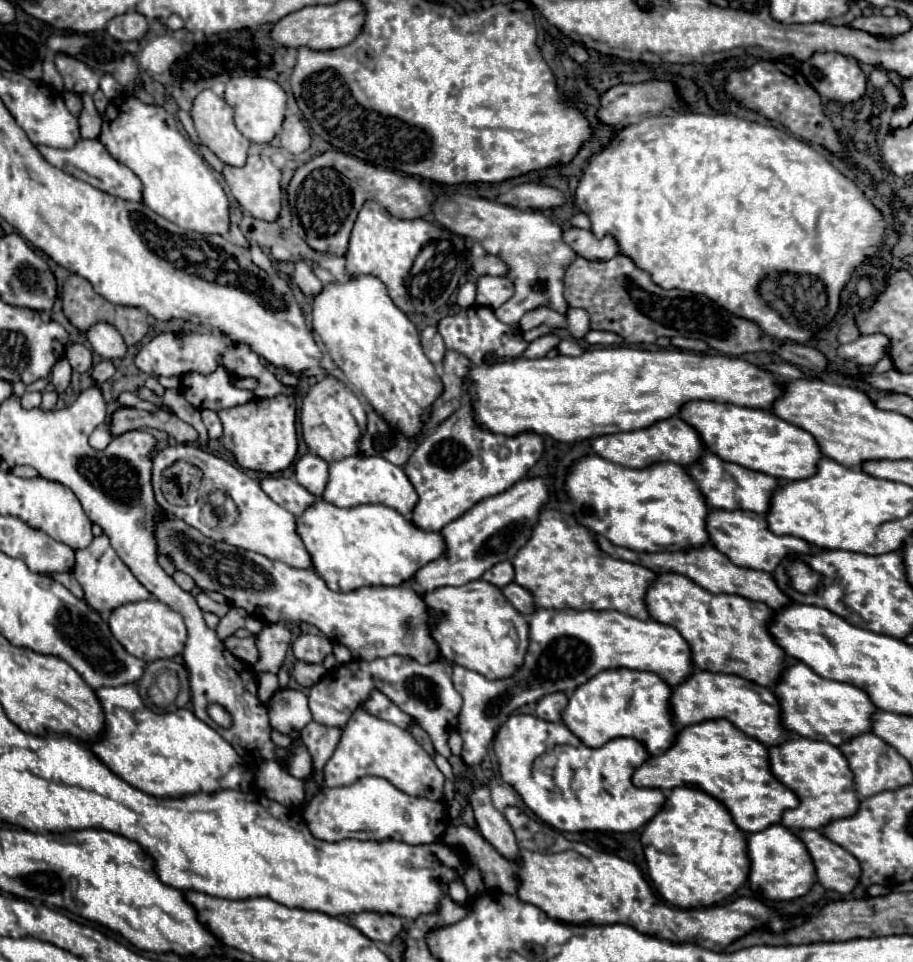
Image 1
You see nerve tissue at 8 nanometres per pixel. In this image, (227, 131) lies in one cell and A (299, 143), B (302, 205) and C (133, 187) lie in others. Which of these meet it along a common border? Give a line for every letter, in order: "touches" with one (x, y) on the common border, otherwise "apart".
A: apart
B: apart
C: apart

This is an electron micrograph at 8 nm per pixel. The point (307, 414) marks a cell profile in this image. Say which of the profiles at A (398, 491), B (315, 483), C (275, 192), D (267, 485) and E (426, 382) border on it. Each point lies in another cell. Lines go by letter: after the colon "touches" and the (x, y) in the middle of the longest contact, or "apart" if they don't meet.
A: touches (343, 457)
B: touches (319, 457)
C: apart
D: apart
E: touches (353, 391)

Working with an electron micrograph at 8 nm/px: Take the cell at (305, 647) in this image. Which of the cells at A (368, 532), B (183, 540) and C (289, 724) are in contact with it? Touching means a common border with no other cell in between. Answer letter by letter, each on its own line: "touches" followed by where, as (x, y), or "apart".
A: apart
B: touches (328, 638)
C: apart

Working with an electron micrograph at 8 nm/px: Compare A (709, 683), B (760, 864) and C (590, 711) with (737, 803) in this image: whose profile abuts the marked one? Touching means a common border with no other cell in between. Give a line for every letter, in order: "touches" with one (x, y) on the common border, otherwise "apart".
A: touches (730, 723)
B: touches (764, 828)
C: touches (668, 748)

